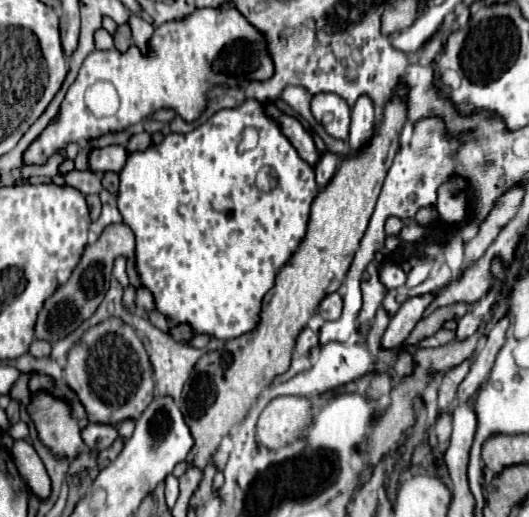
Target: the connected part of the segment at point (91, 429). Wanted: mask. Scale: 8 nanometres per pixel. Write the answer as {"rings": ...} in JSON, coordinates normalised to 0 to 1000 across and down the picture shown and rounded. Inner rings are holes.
{"rings":[[[170,818],[155,830],[155,853],[170,872],[197,872],[212,861],[212,853],[223,845],[219,826],[212,822],[189,822],[189,818]]]}

